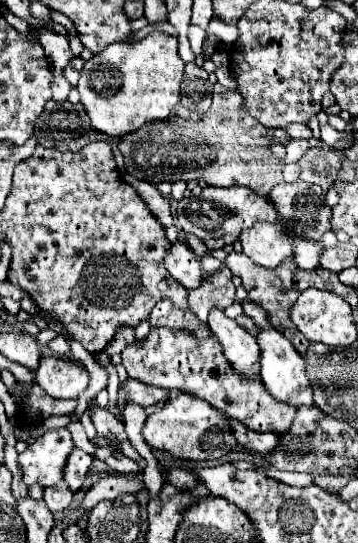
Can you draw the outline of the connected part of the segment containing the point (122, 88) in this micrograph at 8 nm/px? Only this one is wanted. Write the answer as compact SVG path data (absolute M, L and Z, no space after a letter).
M151 34L133 44L111 44L105 52L87 60L81 68L77 90L91 120L91 128L111 138L125 138L153 120L167 120L171 108L181 100L185 62L177 52L177 38Z

